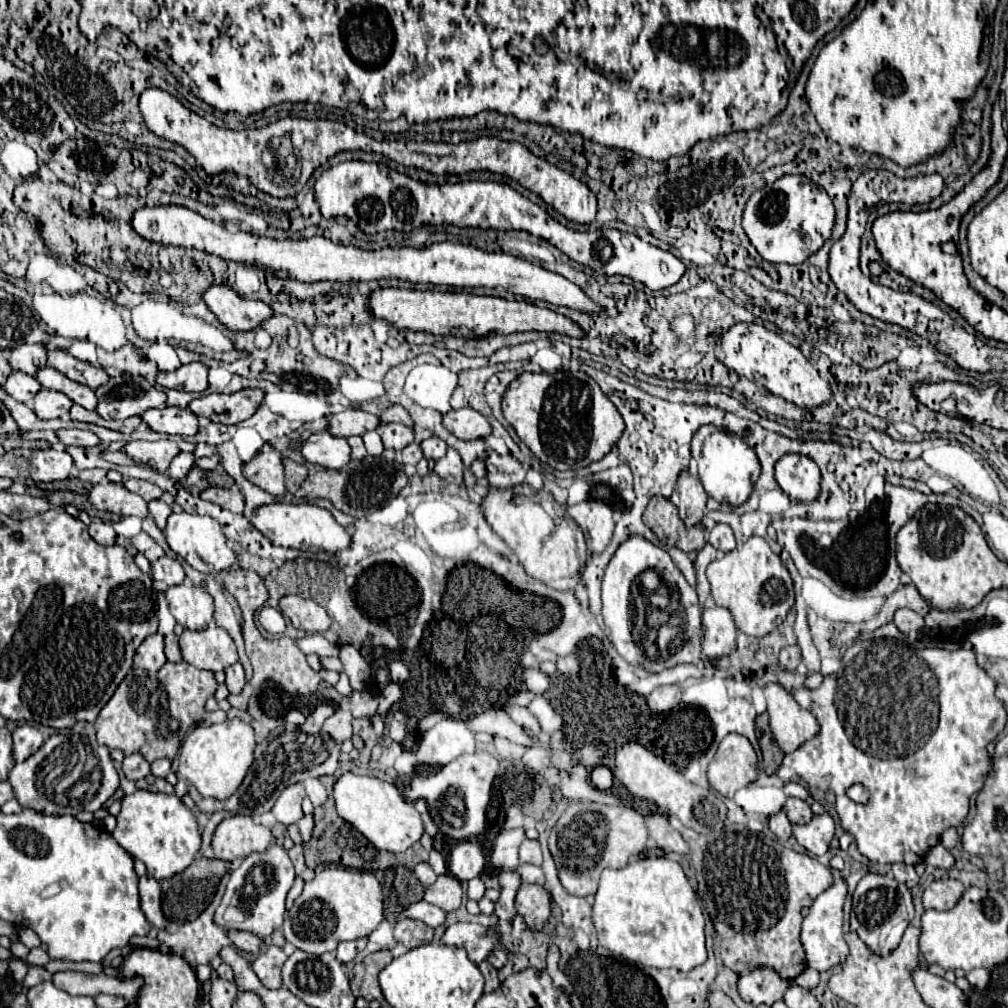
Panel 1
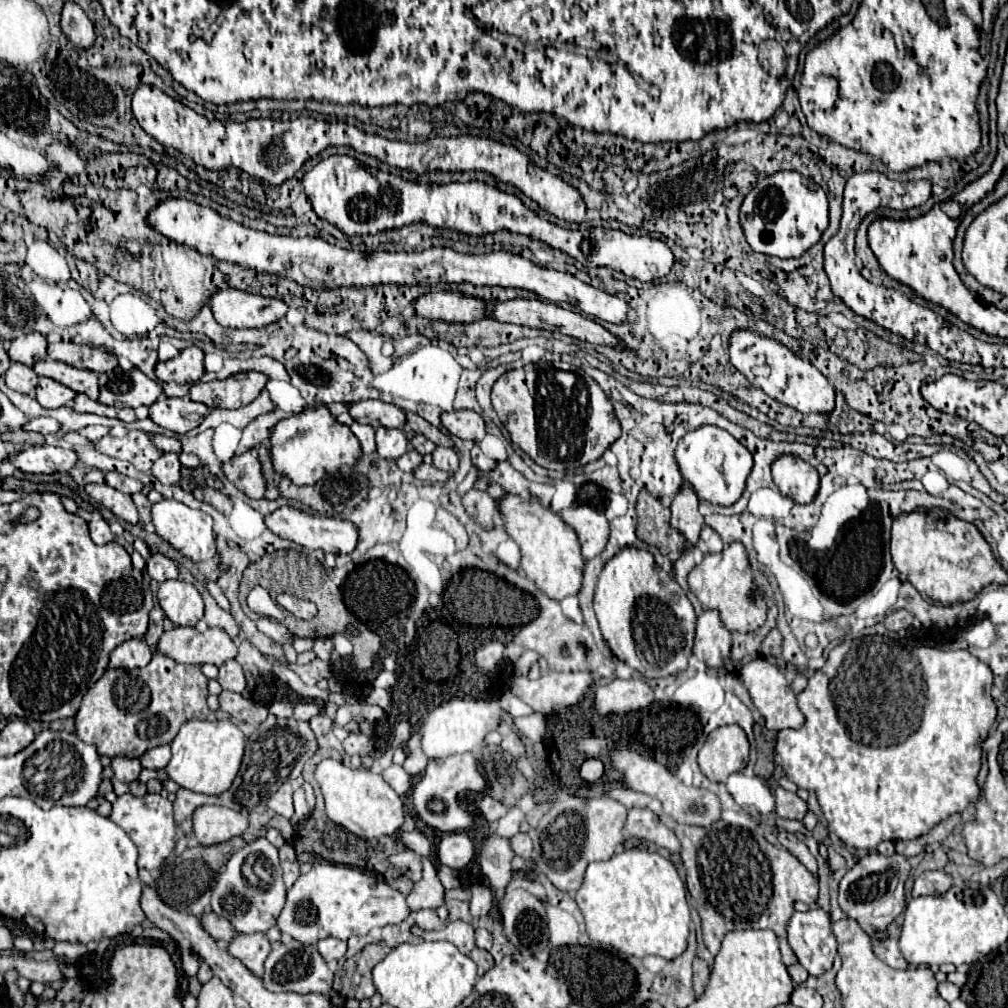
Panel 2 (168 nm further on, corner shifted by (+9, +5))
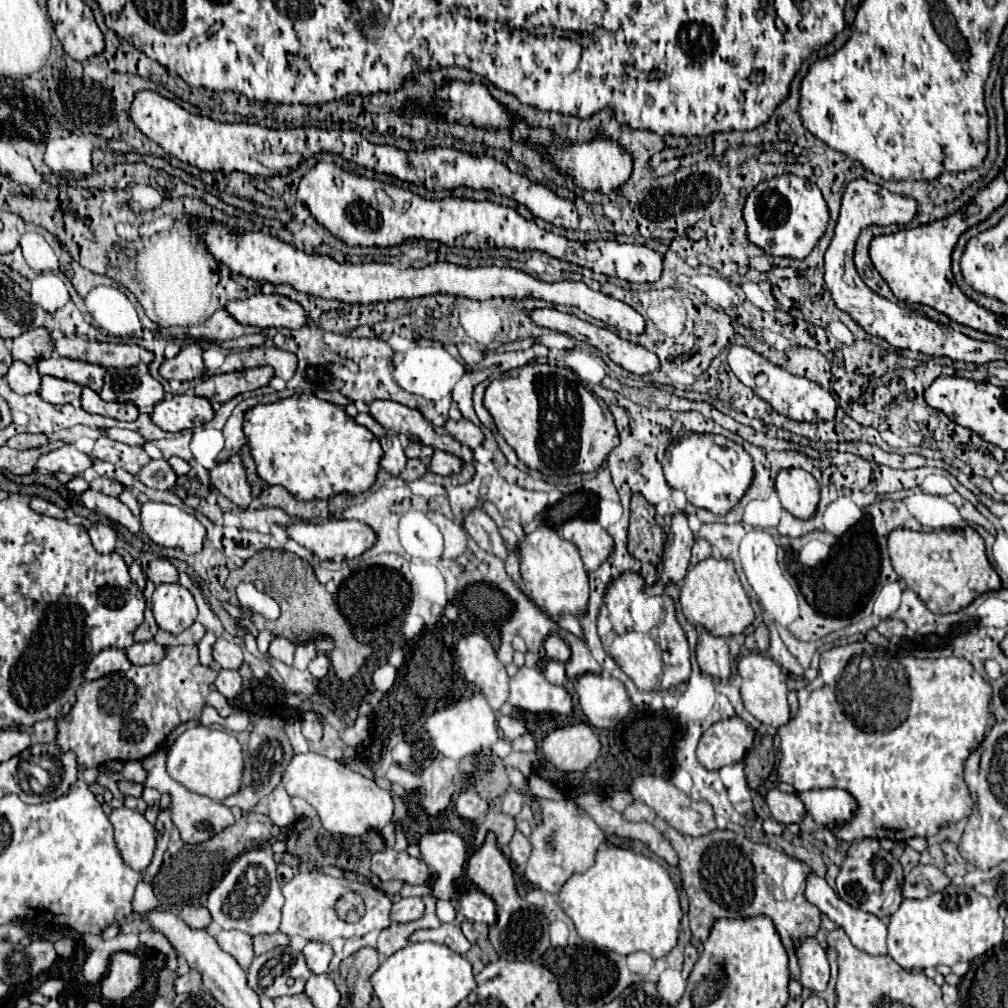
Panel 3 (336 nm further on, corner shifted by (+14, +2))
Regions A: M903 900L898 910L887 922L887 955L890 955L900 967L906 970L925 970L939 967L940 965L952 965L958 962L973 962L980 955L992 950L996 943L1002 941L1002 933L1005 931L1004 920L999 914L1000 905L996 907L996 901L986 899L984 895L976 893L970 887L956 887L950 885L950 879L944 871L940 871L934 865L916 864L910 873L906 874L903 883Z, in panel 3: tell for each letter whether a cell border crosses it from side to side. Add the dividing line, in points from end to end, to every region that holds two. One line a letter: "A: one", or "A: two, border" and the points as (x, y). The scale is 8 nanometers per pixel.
A: two, border (949, 885), (921, 899), (903, 898)

